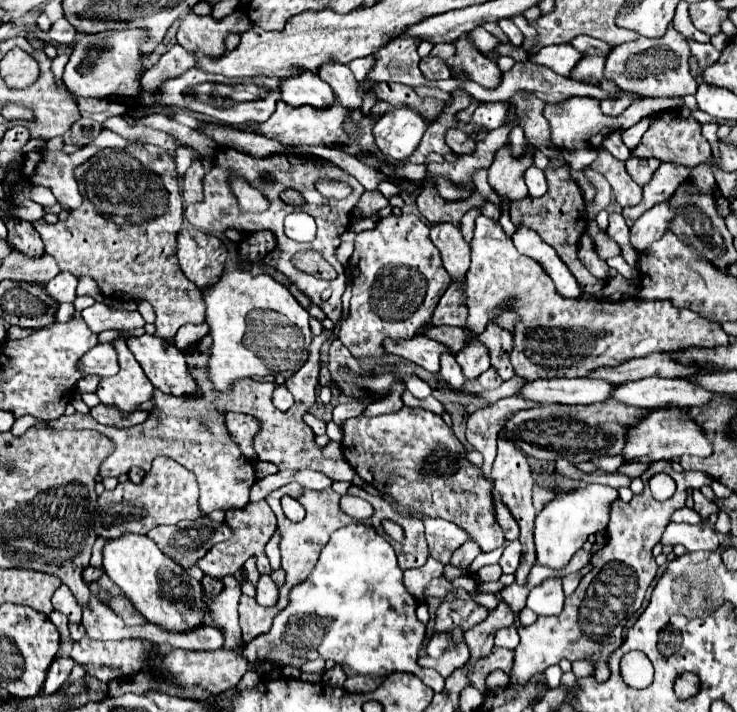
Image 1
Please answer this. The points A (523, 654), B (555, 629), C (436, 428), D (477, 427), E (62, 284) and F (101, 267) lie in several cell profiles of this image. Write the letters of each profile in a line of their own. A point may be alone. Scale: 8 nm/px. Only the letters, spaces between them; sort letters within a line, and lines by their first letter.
A B
C
D
E
F

